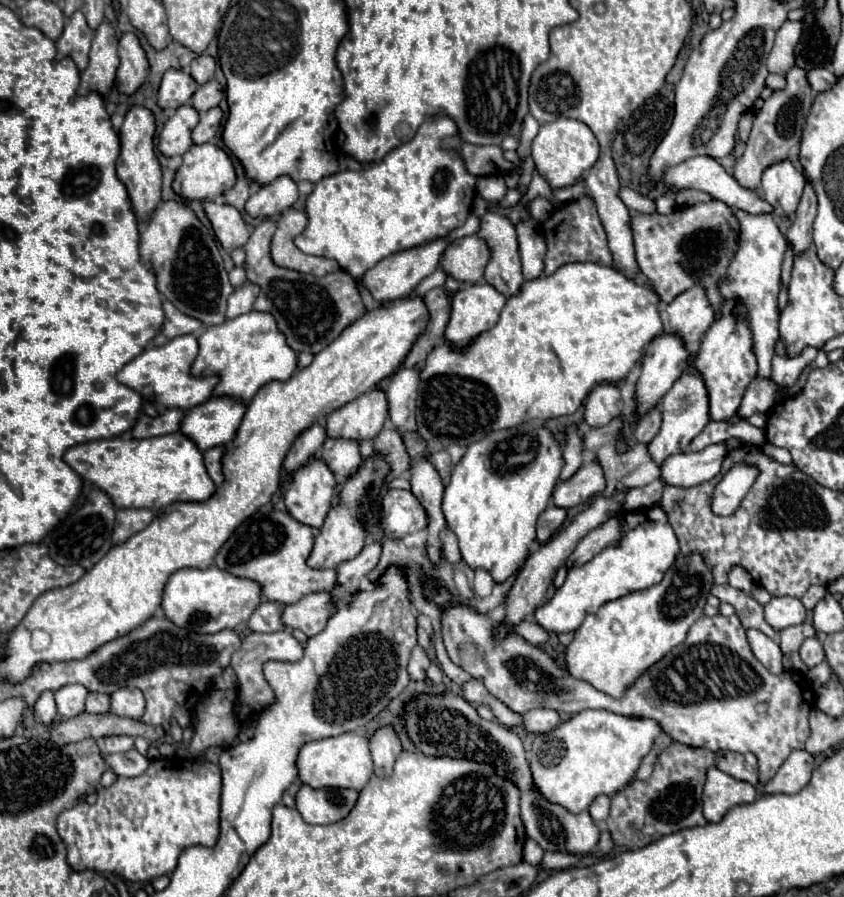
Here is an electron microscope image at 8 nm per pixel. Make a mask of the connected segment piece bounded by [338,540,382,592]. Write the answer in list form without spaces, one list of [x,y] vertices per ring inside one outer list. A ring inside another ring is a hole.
[[[370,540],[356,558],[342,562],[338,566],[340,588],[344,588],[348,592],[358,590],[362,578],[366,578],[366,574],[378,564],[380,554],[382,554],[382,544],[378,540]]]

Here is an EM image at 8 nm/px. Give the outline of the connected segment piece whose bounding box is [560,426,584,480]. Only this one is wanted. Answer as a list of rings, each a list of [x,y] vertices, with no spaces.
[[[570,426],[566,430],[566,436],[568,436],[568,442],[564,446],[564,460],[566,460],[566,464],[562,468],[560,480],[568,480],[580,468],[580,464],[582,464],[582,450],[584,450],[582,448],[582,440],[580,440],[580,436],[578,436],[574,426]]]

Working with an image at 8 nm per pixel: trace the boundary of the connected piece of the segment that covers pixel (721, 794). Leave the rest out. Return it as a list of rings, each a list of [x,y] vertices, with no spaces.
[[[718,768],[706,772],[706,784],[702,792],[702,810],[708,822],[720,822],[720,818],[738,804],[756,800],[756,790],[748,782],[740,782]]]

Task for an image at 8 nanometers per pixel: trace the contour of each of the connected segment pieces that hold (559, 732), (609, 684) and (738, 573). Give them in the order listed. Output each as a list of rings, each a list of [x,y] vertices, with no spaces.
[[[584,710],[534,738],[530,754],[532,784],[544,800],[580,814],[588,810],[596,796],[614,796],[634,780],[642,758],[650,752],[660,732],[660,726],[648,718],[624,718],[608,710]]]
[[[678,554],[674,564],[664,572],[660,584],[606,602],[598,614],[586,616],[564,652],[568,672],[574,678],[590,682],[598,690],[620,694],[636,674],[642,674],[686,640],[690,626],[704,614],[704,604],[712,586],[712,568],[704,562],[702,554]]]
[[[734,566],[734,568],[730,570],[730,580],[728,580],[728,584],[734,586],[734,588],[738,588],[738,590],[742,590],[742,592],[746,592],[746,594],[750,594],[752,588],[754,588],[752,576],[750,576],[744,568],[740,568],[740,566]]]

